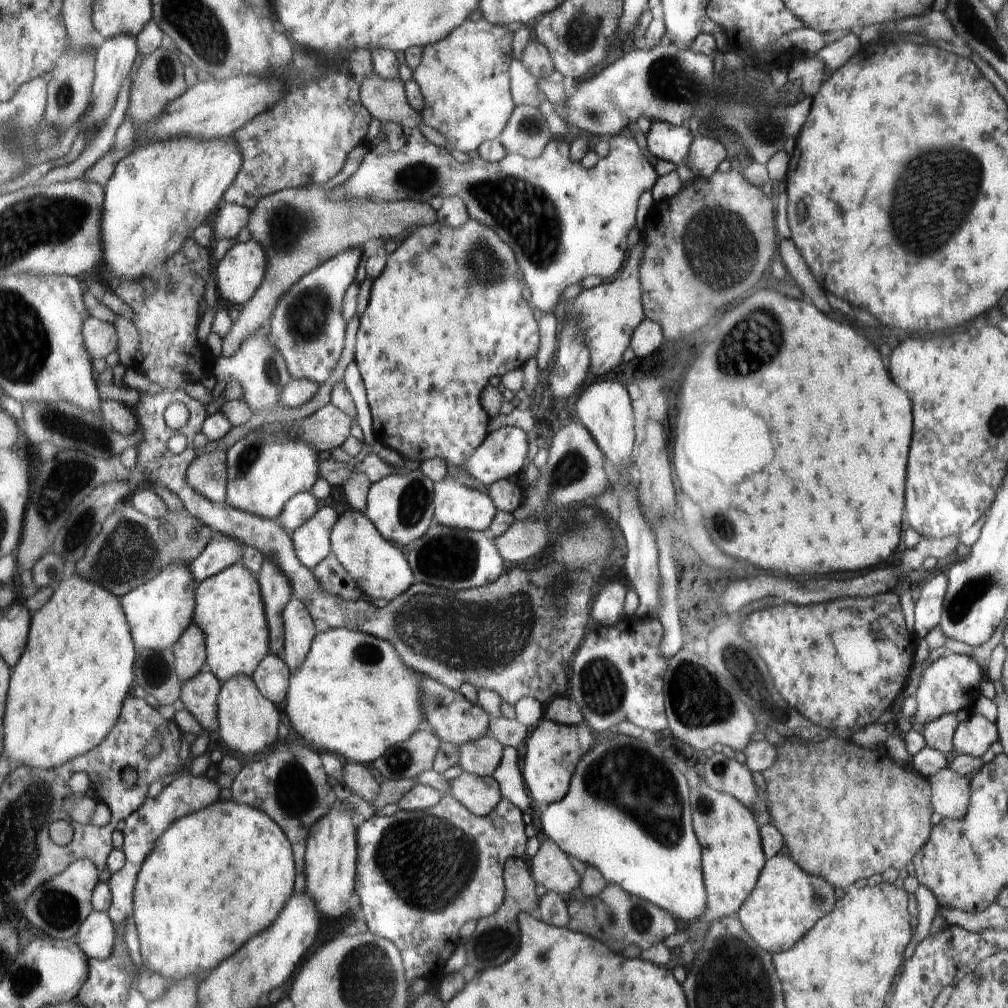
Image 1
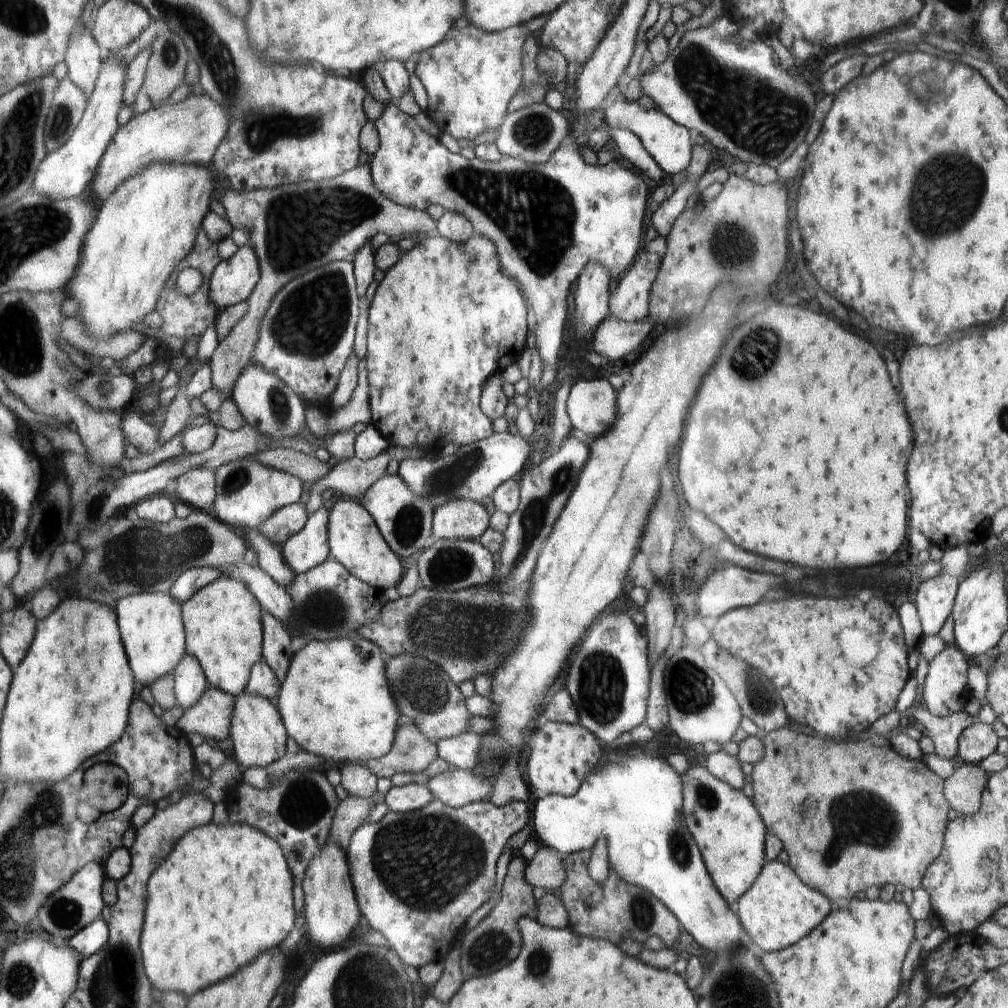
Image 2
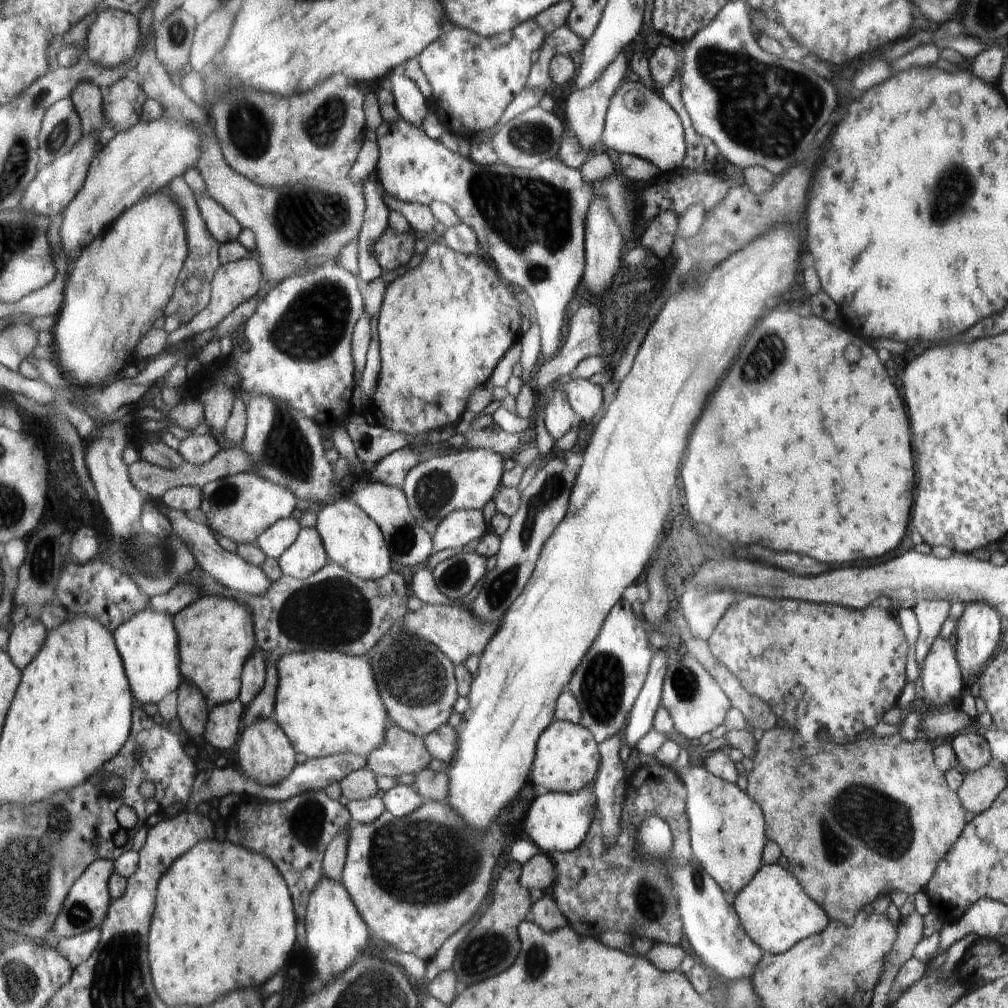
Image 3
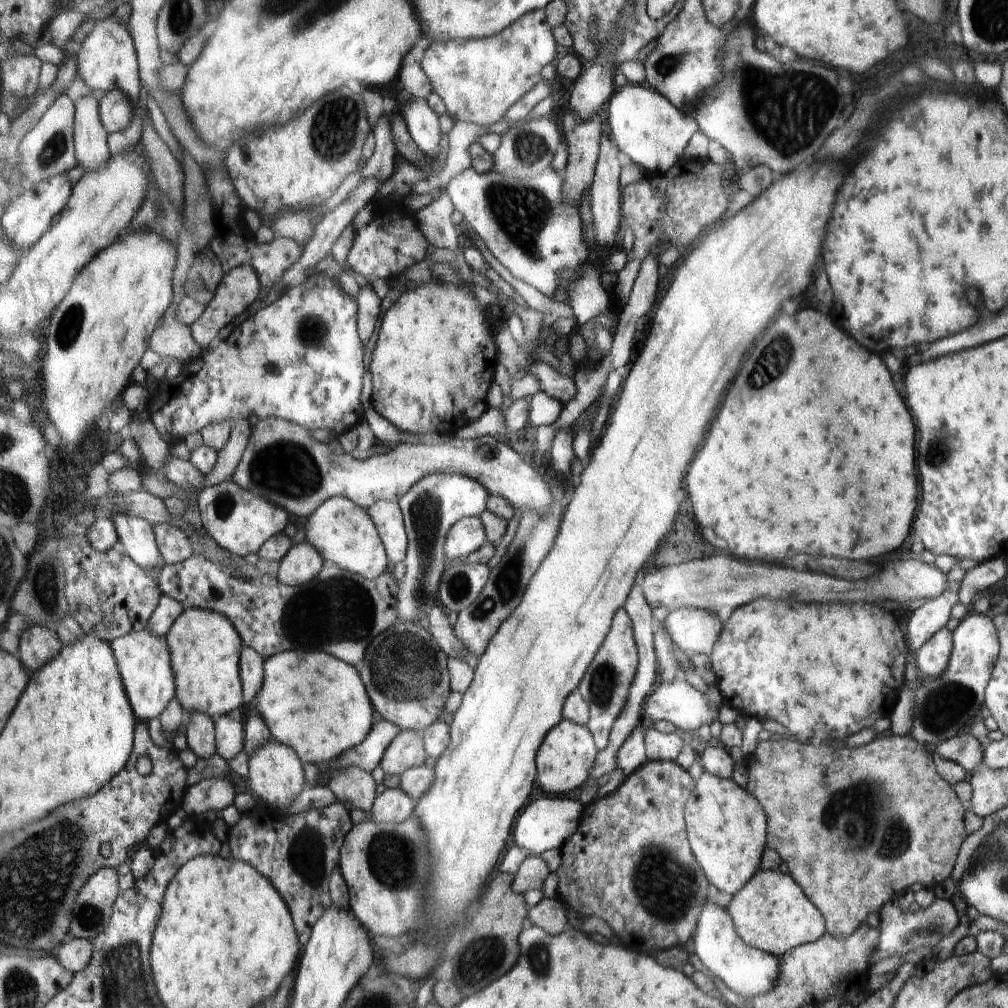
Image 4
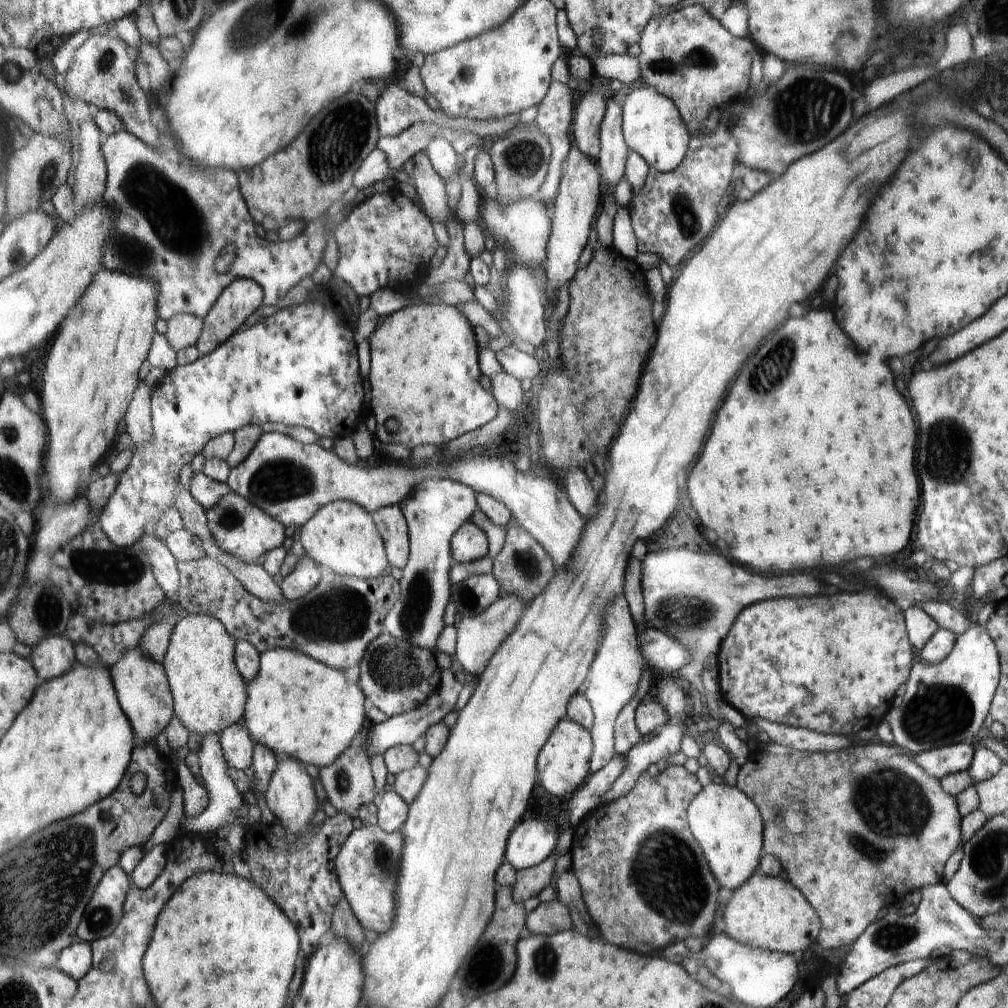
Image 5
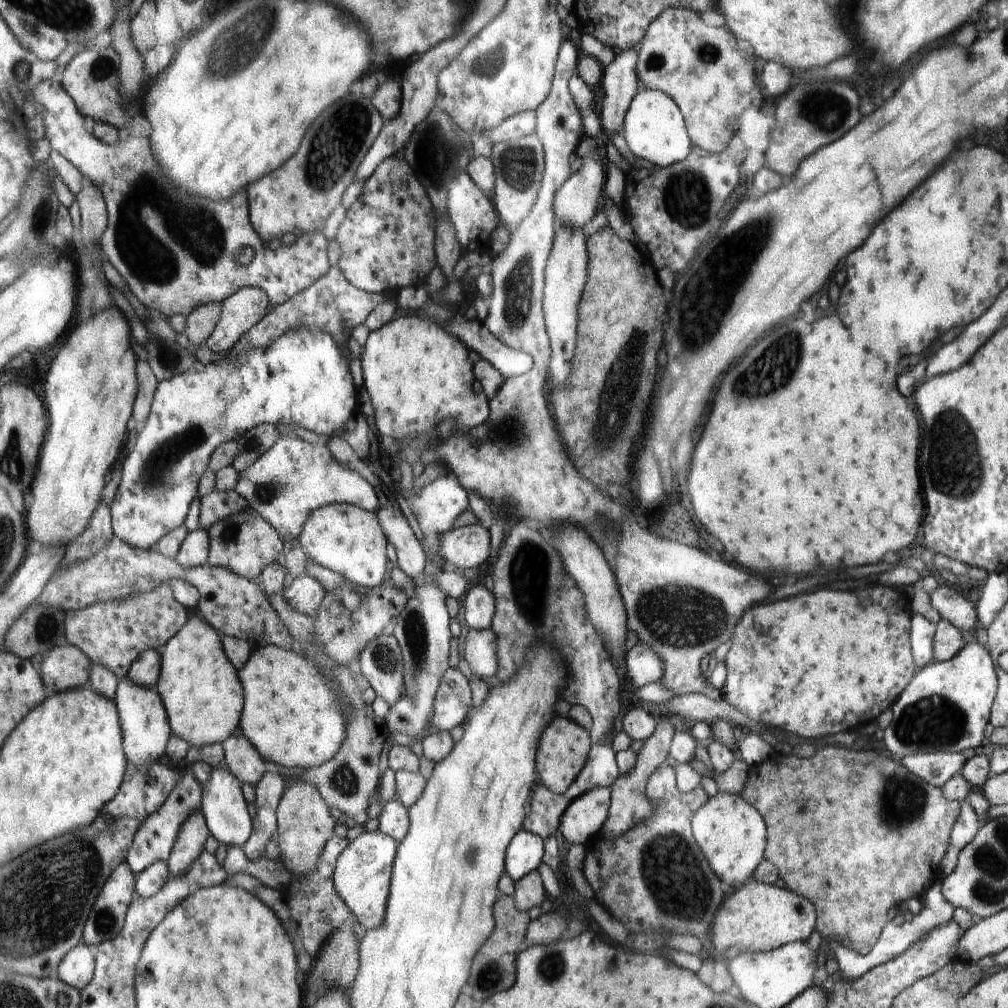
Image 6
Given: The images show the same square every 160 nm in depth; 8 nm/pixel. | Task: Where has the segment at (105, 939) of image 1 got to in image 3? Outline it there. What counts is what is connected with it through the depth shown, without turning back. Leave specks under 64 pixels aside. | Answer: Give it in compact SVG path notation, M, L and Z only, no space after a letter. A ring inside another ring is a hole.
M95 928L81 935L70 938L62 937L56 949L59 953L68 958L69 963L76 968L79 964L85 963L97 948L101 940L101 930Z

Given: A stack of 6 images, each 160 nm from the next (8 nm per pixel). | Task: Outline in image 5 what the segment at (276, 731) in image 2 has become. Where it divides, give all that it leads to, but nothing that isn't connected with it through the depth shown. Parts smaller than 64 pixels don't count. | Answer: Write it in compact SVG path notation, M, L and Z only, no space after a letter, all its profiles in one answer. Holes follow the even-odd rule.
M282 757L278 760L277 770L273 773L273 779L270 780L269 788L266 788L264 797L266 798L268 808L272 814L274 814L278 823L282 828L286 828L290 834L292 834L292 832L296 832L296 834L306 834L306 832L310 830L308 826L312 828L310 822L312 822L312 818L314 818L316 810L318 810L318 798L316 798L316 794L314 794L312 778L306 774L306 770L304 770L298 762L294 762L294 758Z

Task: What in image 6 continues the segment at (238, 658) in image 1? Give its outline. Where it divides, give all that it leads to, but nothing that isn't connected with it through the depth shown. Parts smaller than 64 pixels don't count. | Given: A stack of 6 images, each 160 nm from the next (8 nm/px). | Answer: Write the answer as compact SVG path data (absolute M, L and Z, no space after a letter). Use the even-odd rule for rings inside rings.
M193 615L162 648L157 692L169 712L172 732L188 745L225 743L238 728L244 704L242 682L225 653L223 638L204 618Z

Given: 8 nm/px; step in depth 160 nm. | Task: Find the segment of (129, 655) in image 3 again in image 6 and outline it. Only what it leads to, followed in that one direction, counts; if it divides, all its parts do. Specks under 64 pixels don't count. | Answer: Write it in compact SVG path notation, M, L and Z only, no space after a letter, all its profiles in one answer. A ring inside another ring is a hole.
M118 678L114 701L120 714L121 728L126 728L126 756L130 756L130 768L144 772L160 762L164 758L164 750L168 750L169 739L173 734L169 712L156 688L134 684L128 678Z

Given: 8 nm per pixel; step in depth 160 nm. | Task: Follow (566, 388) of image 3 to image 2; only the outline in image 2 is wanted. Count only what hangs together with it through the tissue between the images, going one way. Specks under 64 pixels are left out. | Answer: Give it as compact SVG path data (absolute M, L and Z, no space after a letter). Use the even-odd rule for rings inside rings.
M607 379L574 382L567 398L567 411L574 430L582 430L593 438L606 432L618 414L616 398L616 391Z

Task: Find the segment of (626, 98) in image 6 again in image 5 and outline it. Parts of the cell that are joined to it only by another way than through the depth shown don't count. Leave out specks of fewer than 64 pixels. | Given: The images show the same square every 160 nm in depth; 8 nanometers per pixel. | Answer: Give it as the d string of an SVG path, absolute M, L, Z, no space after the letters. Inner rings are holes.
M612 97L606 101L607 107L599 132L601 149L597 162L605 186L608 187L617 186L618 180L624 176L624 162L627 162L628 148L624 137L622 106Z

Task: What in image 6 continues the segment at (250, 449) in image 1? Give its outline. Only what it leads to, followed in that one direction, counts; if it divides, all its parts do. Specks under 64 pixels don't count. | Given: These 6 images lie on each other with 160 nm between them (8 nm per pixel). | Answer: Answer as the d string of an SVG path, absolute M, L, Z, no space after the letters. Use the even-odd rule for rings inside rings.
M252 510L236 513L214 523L208 530L209 564L214 567L230 569L247 580L258 581L266 566L276 561L282 550L282 536L260 515Z

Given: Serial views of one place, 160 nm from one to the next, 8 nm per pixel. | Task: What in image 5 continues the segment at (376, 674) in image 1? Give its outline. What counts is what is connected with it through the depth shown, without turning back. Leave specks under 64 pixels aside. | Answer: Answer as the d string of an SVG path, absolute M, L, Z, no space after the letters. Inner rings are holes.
M272 649L260 654L259 672L250 682L249 703L243 723L254 736L254 741L272 748L277 757L291 757L322 769L335 763L366 725L364 701L362 690L356 684L348 684L340 670L332 670L321 661L293 649Z

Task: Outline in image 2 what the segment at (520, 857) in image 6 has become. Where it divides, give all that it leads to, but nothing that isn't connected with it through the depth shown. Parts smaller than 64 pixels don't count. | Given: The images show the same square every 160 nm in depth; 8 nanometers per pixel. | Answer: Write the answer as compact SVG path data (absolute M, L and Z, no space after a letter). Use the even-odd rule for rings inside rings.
M622 756L620 762L614 762L614 770L604 776L600 774L602 772L593 774L582 783L576 795L567 797L549 794L538 799L534 806L533 832L537 833L546 846L557 849L562 854L591 850L600 838L606 838L610 868L626 882L641 886L658 897L674 913L679 925L684 926L698 946L717 955L726 955L747 942L734 908L724 900L712 882L698 846L694 844L686 824L682 824L683 790L680 774L674 772L664 760L648 756Z

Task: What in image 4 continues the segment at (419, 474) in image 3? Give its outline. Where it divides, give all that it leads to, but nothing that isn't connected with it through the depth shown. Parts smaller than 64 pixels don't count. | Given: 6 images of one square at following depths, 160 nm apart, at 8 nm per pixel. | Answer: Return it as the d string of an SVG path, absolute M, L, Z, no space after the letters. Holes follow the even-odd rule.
M440 472L440 474L430 474L422 479L407 495L402 496L398 501L401 505L405 518L405 528L408 530L408 555L405 557L406 576L400 581L399 597L401 603L398 604L398 616L406 622L420 623L420 618L426 618L435 607L440 604L440 587L442 576L445 575L448 558L445 556L445 537L449 535L450 528L458 520L469 517L481 517L482 512L488 509L490 494L482 484L478 484L472 477L462 476L462 474Z

